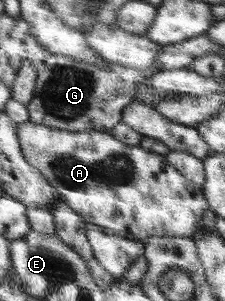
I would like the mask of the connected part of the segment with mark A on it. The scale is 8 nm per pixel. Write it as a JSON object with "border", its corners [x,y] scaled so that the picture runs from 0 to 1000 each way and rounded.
{"border":[[[124,402],[76,412],[71,458],[107,528],[169,558],[187,588],[240,621],[298,688],[387,741],[444,751],[547,791],[644,804],[676,784],[858,787],[880,734],[902,731],[920,681],[898,628],[827,595],[733,518],[569,485],[480,439],[320,439],[240,432]]]}

